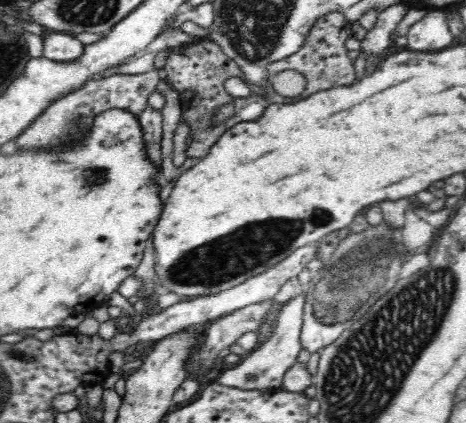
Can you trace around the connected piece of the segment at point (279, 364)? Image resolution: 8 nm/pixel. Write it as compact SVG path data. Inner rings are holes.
M301 291L299 296L287 301L281 312L277 316L277 326L275 326L271 337L268 338L258 349L250 352L249 356L235 364L231 369L225 370L217 377L217 383L240 390L265 390L275 391L281 389L284 374L295 364L295 359L302 349L300 341L305 294Z

